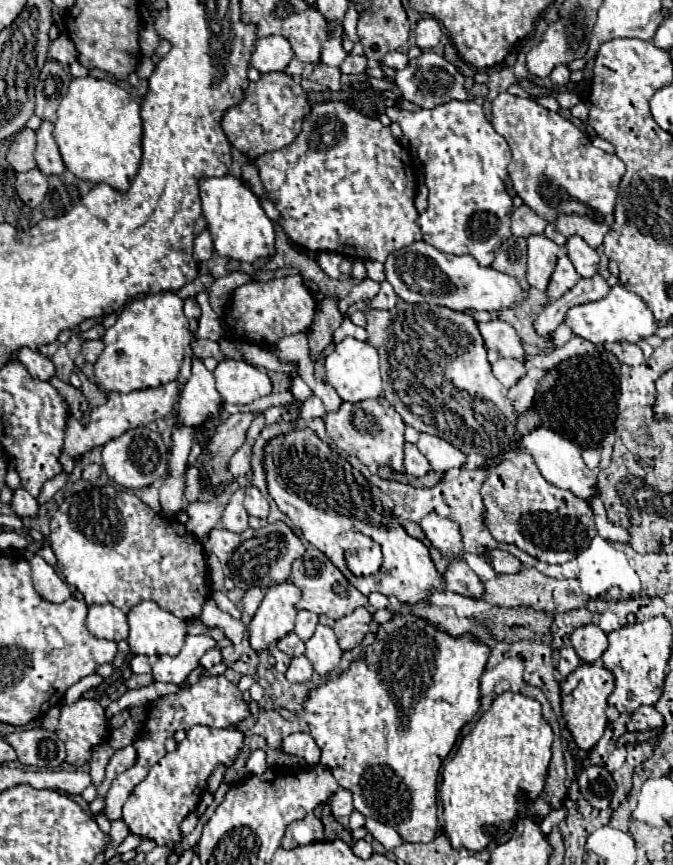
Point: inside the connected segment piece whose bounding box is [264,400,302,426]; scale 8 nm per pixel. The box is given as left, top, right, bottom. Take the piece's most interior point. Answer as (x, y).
(271, 415)

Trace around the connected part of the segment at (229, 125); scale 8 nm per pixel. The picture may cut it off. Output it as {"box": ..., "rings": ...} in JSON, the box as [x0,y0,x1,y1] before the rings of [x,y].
{"box":[222,72,310,158],"rings":[[[270,72],[262,74],[258,82],[250,82],[244,100],[224,114],[222,128],[234,148],[244,152],[248,158],[256,158],[288,146],[298,136],[302,120],[308,112],[310,104],[304,88],[284,72]]]}

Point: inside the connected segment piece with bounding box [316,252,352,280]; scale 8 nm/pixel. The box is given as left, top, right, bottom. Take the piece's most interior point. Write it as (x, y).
(329, 261)

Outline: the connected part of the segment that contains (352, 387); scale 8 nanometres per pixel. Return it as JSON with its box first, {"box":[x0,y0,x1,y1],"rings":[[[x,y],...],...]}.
{"box":[326,338,382,402],"rings":[[[344,338],[336,344],[334,352],[326,356],[326,382],[334,386],[344,402],[362,402],[368,398],[382,396],[382,378],[378,366],[378,352],[368,342],[358,342],[354,338]]]}

